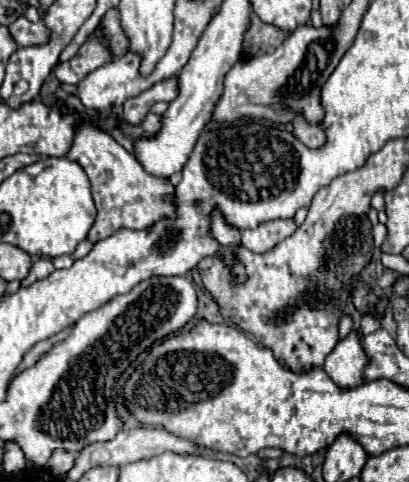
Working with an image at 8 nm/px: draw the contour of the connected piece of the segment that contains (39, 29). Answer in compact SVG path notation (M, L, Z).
M19 16L11 26L11 36L19 46L41 46L47 44L51 40L51 30L47 28L47 24L43 20L39 20L37 24L29 22L25 16Z

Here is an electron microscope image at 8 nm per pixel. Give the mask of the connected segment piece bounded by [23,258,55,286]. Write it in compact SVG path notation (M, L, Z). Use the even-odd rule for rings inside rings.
M39 258L33 264L33 272L29 272L29 280L25 280L23 286L29 286L29 284L33 284L33 280L41 280L41 278L49 276L53 270L55 270L55 266L53 266L53 262L49 258Z

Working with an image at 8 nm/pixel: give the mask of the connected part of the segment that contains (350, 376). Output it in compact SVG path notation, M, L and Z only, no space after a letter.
M355 332L341 340L323 364L331 380L341 388L353 388L361 384L361 372L365 368L365 352Z

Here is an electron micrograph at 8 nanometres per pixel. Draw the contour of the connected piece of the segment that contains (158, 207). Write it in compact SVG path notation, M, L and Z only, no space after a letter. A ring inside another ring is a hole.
M81 128L81 132L77 132L77 144L73 144L67 158L77 162L91 182L91 192L97 206L97 218L87 236L91 242L105 240L121 228L147 230L163 218L177 218L175 186L167 178L149 174L139 160L119 146L107 132Z

